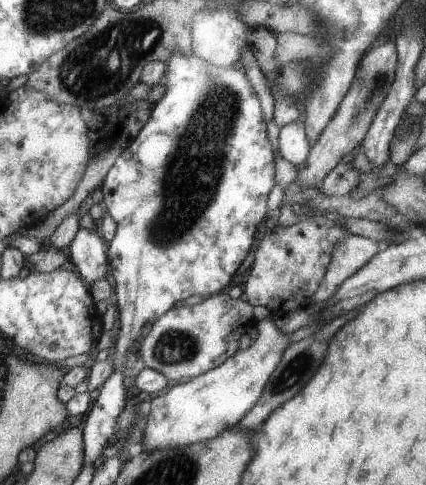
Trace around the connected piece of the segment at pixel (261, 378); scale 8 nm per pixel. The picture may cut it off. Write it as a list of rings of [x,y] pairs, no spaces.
[[[262,319],[255,327],[260,330],[258,338],[246,350],[232,355],[220,367],[202,373],[185,384],[176,384],[148,401],[147,421],[139,450],[188,447],[212,440],[222,431],[237,425],[260,402],[269,376],[290,343],[288,335],[279,331],[272,320]]]

